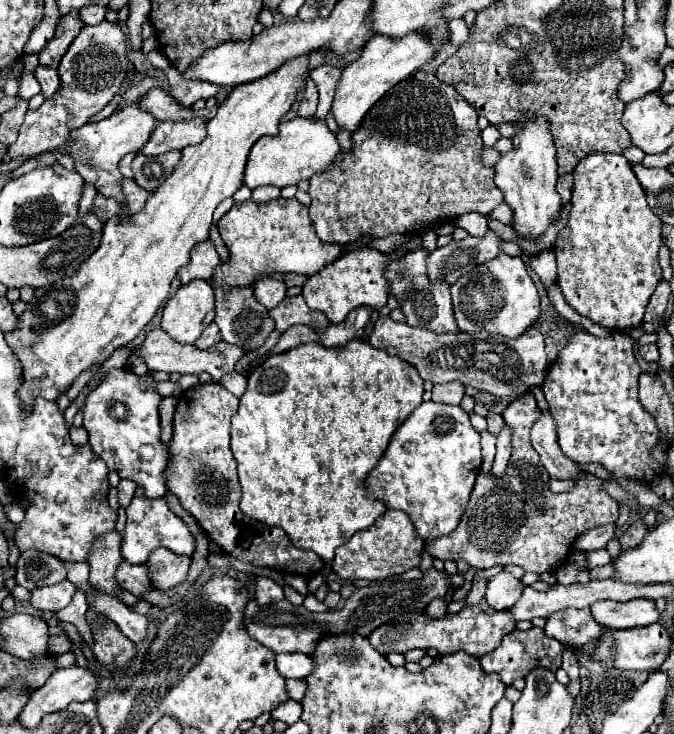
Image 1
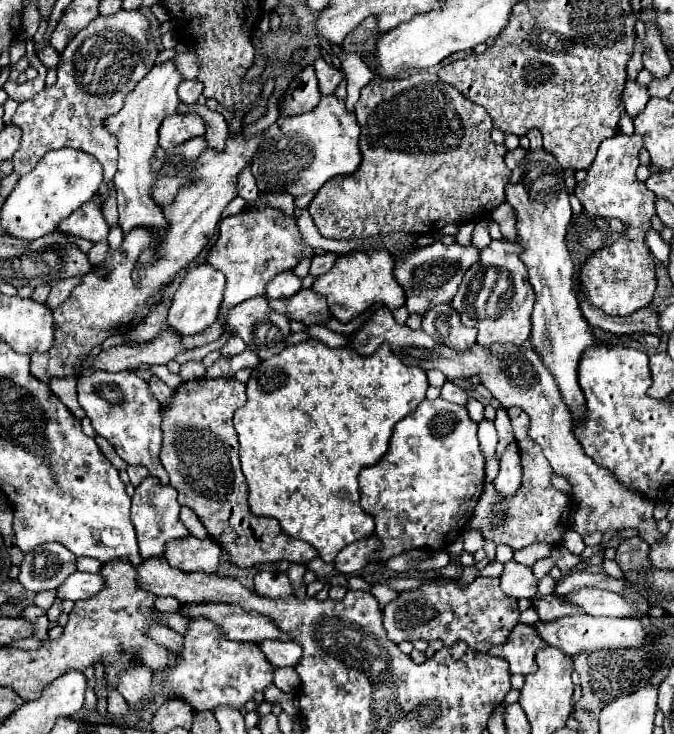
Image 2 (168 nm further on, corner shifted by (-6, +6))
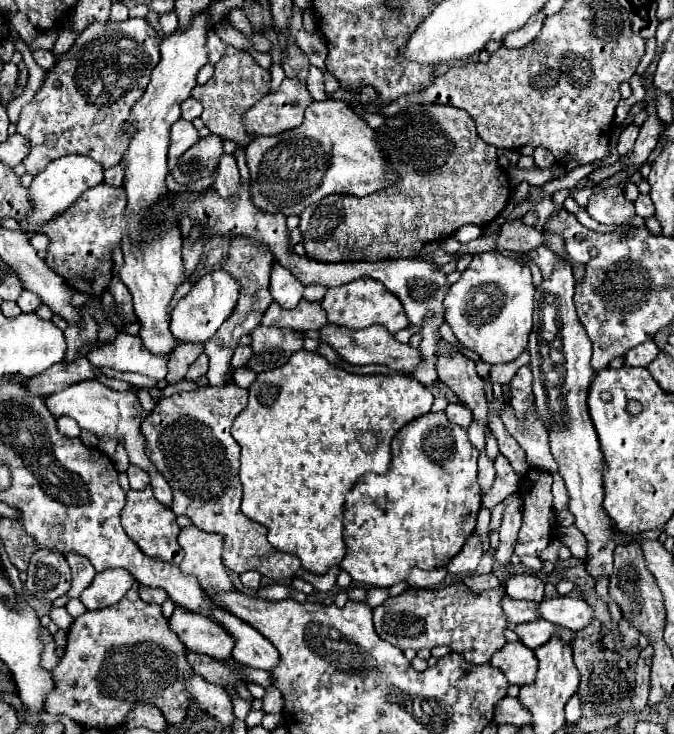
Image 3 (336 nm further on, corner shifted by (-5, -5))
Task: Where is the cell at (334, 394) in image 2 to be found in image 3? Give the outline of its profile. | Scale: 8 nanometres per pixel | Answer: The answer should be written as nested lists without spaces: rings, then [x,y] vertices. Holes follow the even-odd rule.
[[[301,350],[295,352],[287,364],[283,364],[277,370],[269,370],[265,374],[259,374],[257,380],[251,384],[249,388],[249,404],[247,408],[235,418],[233,422],[233,438],[239,442],[241,446],[241,470],[239,470],[239,478],[243,484],[243,502],[241,502],[241,512],[267,526],[269,530],[269,542],[273,548],[277,548],[279,552],[289,552],[299,556],[303,568],[311,574],[325,574],[331,566],[339,566],[339,560],[343,560],[345,556],[345,542],[343,542],[343,502],[345,502],[345,494],[351,490],[351,486],[357,482],[359,476],[363,476],[365,472],[375,472],[375,474],[385,474],[389,470],[391,464],[391,440],[393,436],[411,420],[427,414],[431,410],[433,404],[433,394],[421,384],[417,382],[413,376],[407,374],[395,374],[395,376],[383,376],[383,374],[373,374],[373,376],[357,376],[351,372],[345,372],[341,368],[331,366],[323,356]]]

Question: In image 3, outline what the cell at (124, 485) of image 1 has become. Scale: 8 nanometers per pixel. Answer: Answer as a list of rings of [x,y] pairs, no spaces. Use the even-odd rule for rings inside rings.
[[[129,466],[127,470],[127,476],[129,476],[129,482],[131,482],[131,488],[133,490],[143,490],[149,486],[149,474],[145,470],[141,470],[139,466]]]

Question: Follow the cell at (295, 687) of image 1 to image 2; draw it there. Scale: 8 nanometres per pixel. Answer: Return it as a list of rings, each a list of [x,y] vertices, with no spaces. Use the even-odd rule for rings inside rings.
[[[294,667],[288,669],[276,669],[274,673],[274,685],[286,693],[296,693],[300,687],[300,677],[294,671]]]

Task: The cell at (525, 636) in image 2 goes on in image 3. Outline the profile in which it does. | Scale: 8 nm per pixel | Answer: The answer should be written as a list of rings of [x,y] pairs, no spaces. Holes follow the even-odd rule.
[[[521,642],[505,644],[499,652],[493,654],[489,664],[503,670],[509,684],[525,686],[535,680],[537,658],[535,658],[533,650],[525,648],[525,644],[521,644]]]

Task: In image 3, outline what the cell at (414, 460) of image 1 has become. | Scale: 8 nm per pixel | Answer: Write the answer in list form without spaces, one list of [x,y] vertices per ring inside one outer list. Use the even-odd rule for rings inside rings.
[[[427,412],[403,426],[391,442],[393,462],[385,476],[365,474],[347,492],[343,536],[345,558],[341,568],[349,572],[355,582],[389,588],[409,576],[413,568],[433,570],[447,566],[447,562],[463,548],[465,540],[475,532],[477,512],[481,508],[481,492],[477,482],[479,452],[471,446],[467,432],[449,422],[445,412]]]

